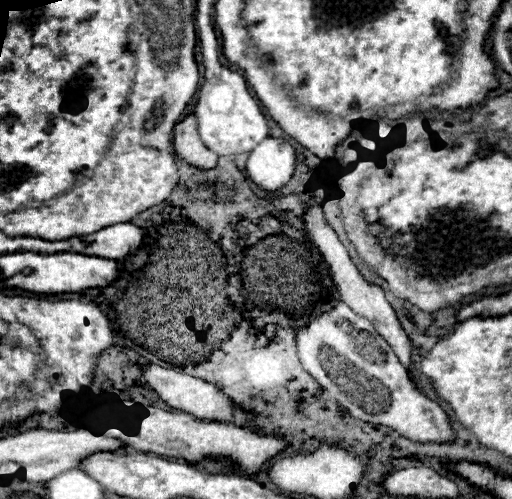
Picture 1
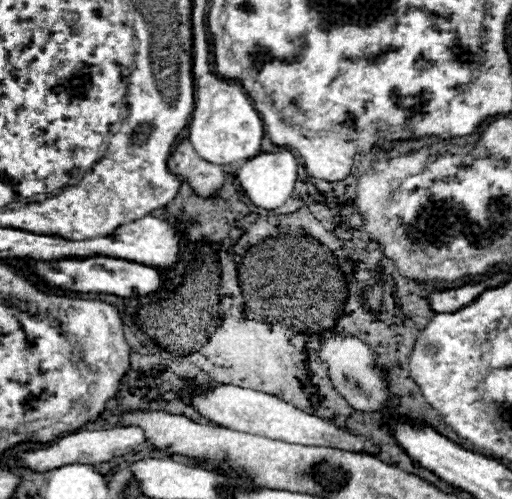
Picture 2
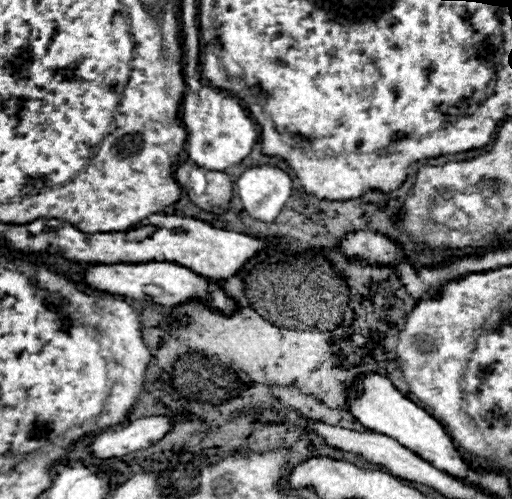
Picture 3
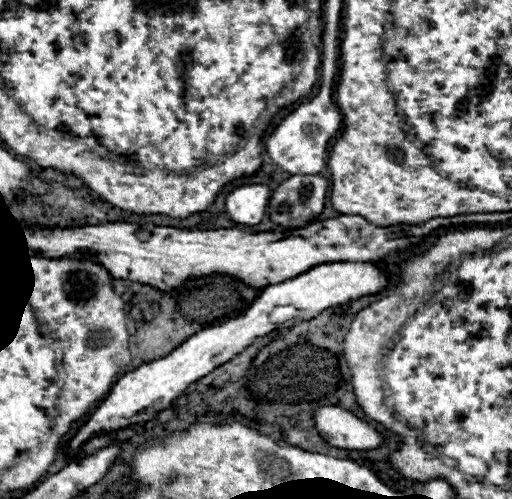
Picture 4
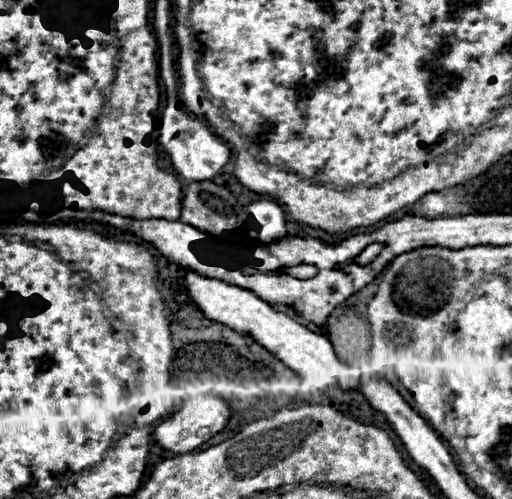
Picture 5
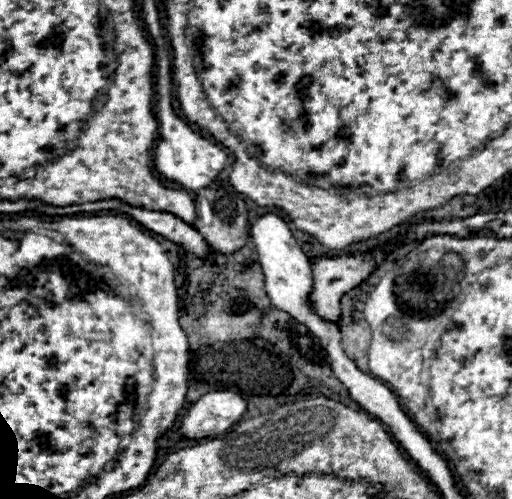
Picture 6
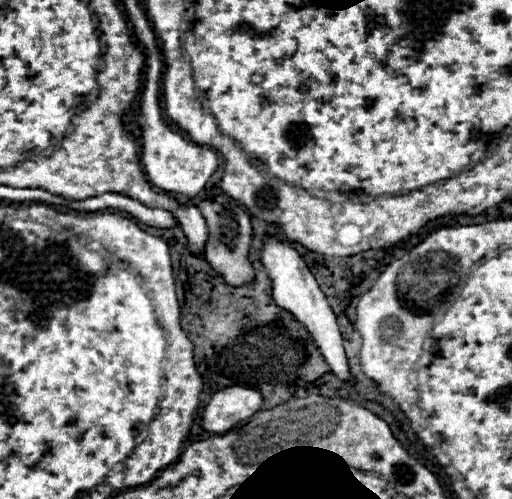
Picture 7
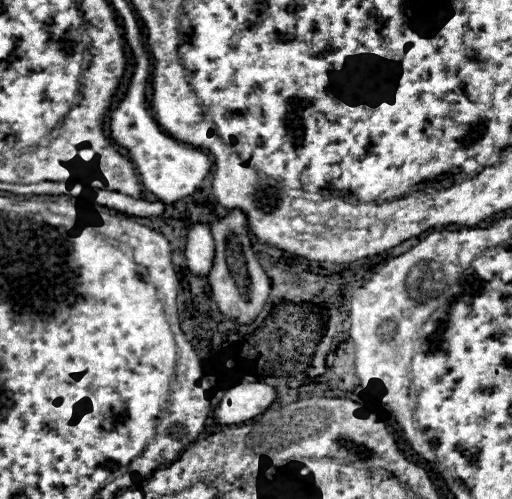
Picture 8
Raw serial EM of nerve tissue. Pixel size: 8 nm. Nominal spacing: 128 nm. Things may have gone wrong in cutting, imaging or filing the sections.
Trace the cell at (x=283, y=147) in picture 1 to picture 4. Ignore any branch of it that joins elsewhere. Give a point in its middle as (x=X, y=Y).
(x=246, y=205)

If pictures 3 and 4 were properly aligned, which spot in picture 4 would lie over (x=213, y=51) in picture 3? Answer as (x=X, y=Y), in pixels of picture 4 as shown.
(x=298, y=51)

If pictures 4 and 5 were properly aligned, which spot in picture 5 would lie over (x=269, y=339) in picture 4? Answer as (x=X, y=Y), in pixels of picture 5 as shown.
(x=236, y=340)

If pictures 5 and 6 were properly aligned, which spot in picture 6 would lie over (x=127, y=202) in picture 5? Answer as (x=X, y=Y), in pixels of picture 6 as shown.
(x=133, y=201)

